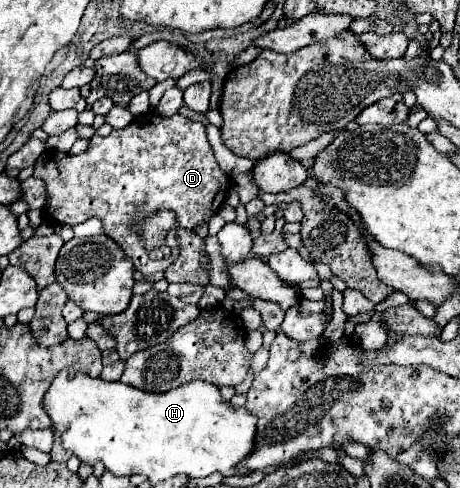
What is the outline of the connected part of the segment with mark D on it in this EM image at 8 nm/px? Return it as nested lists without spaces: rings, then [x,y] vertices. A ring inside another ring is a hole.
[[[146,112],[134,122],[122,130],[114,130],[110,136],[92,136],[90,146],[86,152],[80,152],[76,156],[68,156],[62,152],[52,152],[38,160],[34,164],[34,178],[44,180],[46,184],[46,206],[48,220],[56,220],[58,224],[80,224],[86,222],[92,216],[98,216],[104,222],[106,236],[110,236],[114,242],[118,242],[126,250],[126,256],[134,262],[134,268],[144,274],[154,274],[166,268],[166,264],[172,264],[178,257],[178,244],[176,244],[176,228],[192,230],[200,222],[208,222],[224,204],[226,192],[230,188],[230,176],[224,174],[214,158],[212,146],[206,138],[204,126],[200,122],[192,122],[178,116],[158,116],[156,112]],[[158,210],[172,210],[176,220],[174,228],[168,230],[166,244],[170,244],[172,254],[166,260],[150,260],[144,240],[140,238],[140,228],[148,216],[152,216]]]

